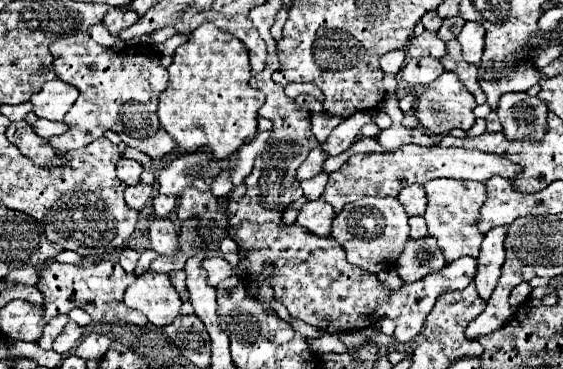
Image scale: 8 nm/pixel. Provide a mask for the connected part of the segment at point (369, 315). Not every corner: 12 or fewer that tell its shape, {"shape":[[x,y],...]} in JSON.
{"shape":[[298,225],[230,227],[242,269],[274,265],[292,317],[326,333],[398,321],[421,332],[474,257],[388,293],[334,237]]}

